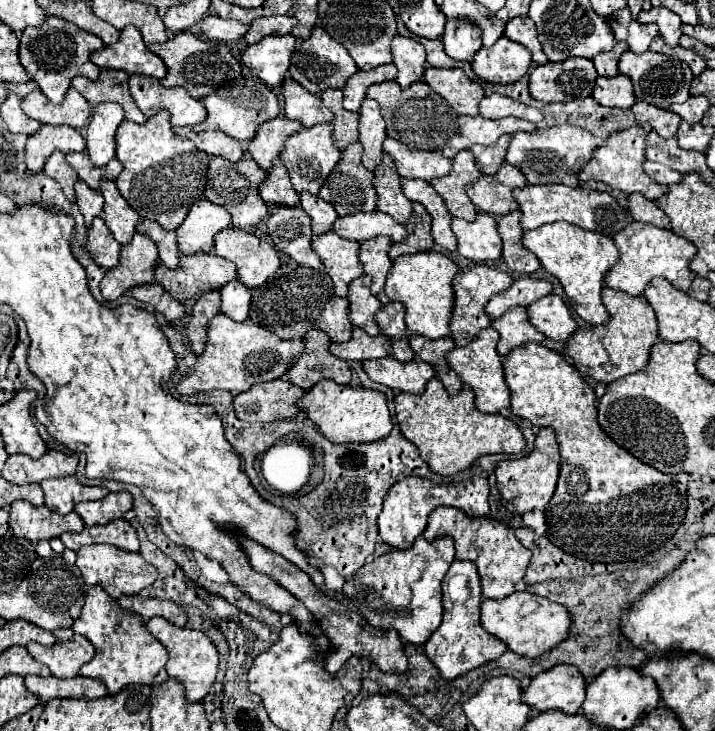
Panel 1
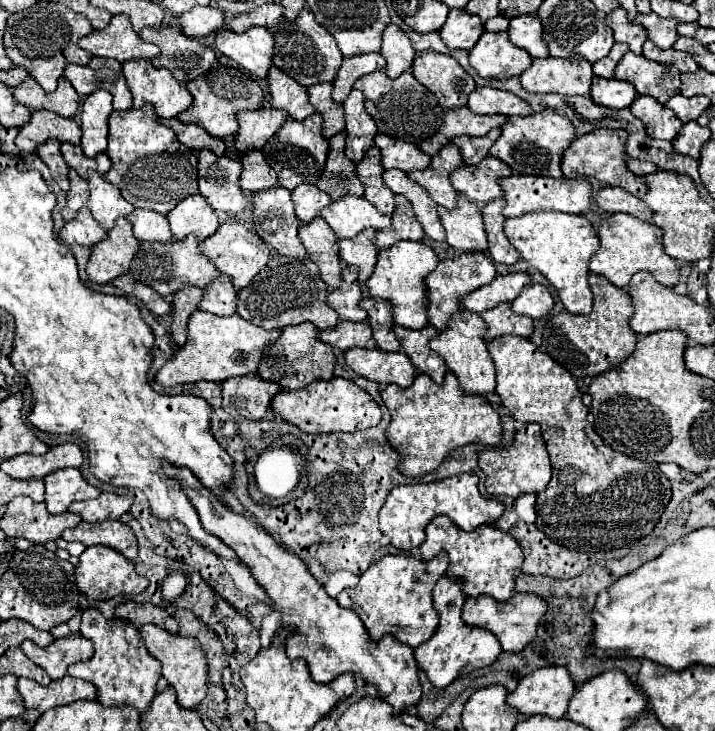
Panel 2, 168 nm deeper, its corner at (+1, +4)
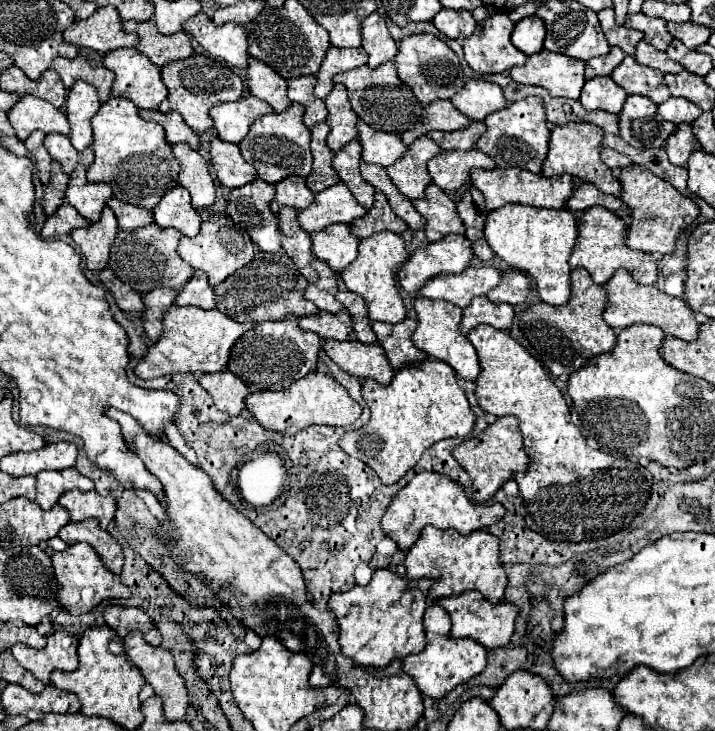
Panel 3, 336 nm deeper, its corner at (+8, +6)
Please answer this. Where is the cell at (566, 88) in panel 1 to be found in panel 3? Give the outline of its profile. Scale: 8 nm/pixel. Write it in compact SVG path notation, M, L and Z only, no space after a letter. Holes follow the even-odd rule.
M542 50L526 58L522 66L510 70L512 80L546 88L558 98L578 98L584 86L584 62Z

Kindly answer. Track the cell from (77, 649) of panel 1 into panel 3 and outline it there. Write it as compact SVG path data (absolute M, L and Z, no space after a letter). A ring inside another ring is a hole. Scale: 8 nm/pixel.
M54 632L46 638L46 646L42 650L14 644L12 656L40 682L50 684L52 670L72 672L78 668L78 638L68 632Z

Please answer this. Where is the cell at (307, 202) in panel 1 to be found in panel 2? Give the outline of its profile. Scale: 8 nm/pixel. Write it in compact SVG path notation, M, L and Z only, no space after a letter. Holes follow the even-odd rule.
M299 184L291 192L291 198L295 202L295 214L303 224L311 224L313 218L331 204L331 198L313 184Z

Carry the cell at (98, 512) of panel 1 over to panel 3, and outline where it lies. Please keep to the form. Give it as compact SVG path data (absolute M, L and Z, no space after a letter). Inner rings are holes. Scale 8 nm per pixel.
M94 490L64 492L58 504L70 512L70 518L74 522L80 522L86 518L98 518L102 530L106 530L106 526L112 522L114 512L116 512L116 500L112 500L112 496L100 496Z

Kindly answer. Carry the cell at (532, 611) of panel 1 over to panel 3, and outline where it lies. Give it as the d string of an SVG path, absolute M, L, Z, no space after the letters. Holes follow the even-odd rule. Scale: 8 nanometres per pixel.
M466 590L462 594L452 594L452 596L440 598L438 604L450 614L450 620L452 620L450 636L452 638L472 638L488 650L500 648L500 646L508 644L508 640L512 638L514 620L516 620L516 606L514 604L504 604L504 602L498 606L488 604L486 600L482 600L482 594L474 592L474 590Z

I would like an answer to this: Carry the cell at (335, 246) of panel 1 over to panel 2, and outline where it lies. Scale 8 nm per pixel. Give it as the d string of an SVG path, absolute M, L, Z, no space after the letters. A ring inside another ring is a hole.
M319 216L311 224L303 224L299 228L299 238L303 246L307 248L309 258L319 264L319 274L327 282L331 290L335 290L343 278L341 272L345 264L339 258L337 252L337 234L331 230L331 226Z

